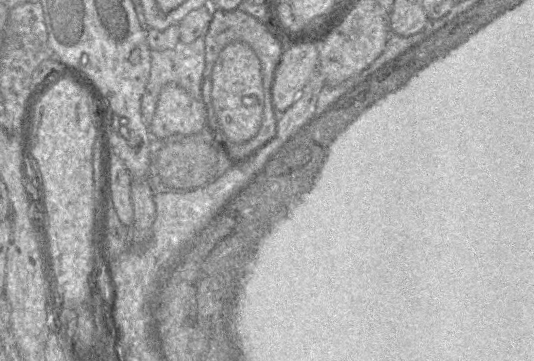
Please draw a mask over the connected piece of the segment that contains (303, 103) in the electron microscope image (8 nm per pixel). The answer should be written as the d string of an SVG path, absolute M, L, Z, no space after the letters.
M317 70L313 73L295 102L281 112L276 130L276 138L264 148L252 164L259 164L259 171L273 152L294 132L308 123L315 115L315 108L319 93L325 85L323 75Z

